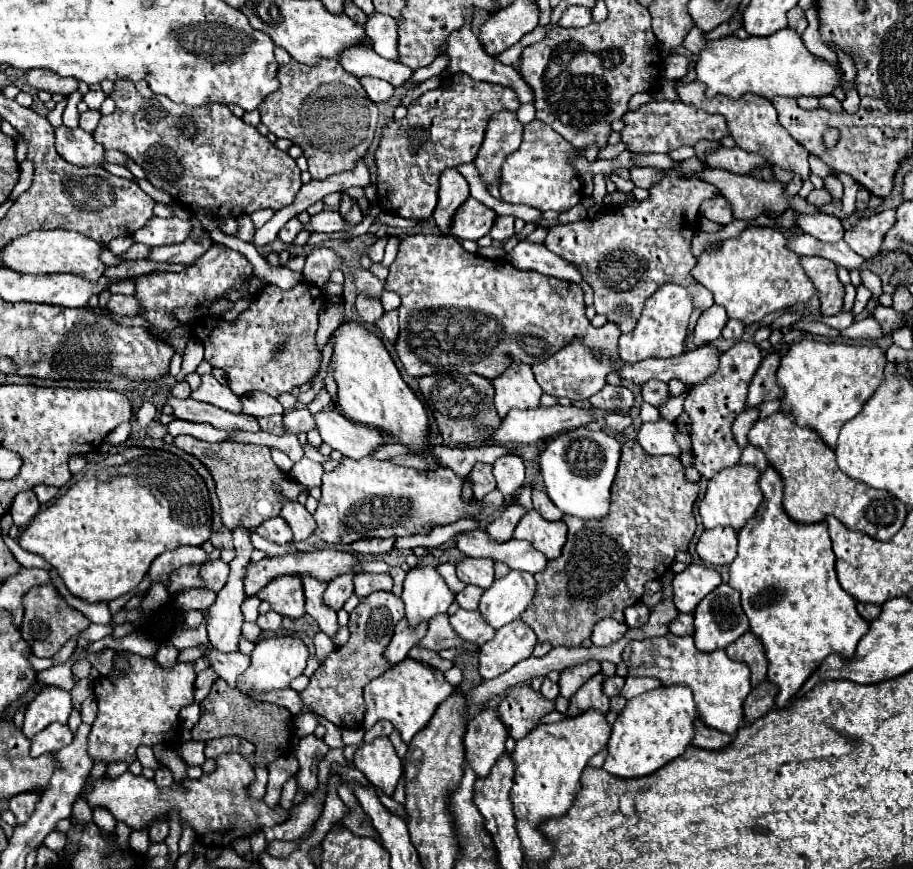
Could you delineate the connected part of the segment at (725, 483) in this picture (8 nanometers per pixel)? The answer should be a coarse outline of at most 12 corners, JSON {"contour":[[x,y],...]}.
{"contour":[[736,463],[708,481],[704,527],[742,529],[762,503],[752,465]]}

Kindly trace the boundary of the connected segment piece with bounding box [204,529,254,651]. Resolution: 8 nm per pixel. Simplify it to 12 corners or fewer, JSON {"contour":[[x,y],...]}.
{"contour":[[234,529],[236,557],[214,605],[208,637],[218,651],[238,651],[248,529]]}

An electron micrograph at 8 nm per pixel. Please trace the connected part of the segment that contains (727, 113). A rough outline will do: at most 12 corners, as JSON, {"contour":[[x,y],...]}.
{"contour":[[676,83],[686,105],[724,115],[738,147],[810,175],[808,151],[768,99],[708,99],[704,83]]}

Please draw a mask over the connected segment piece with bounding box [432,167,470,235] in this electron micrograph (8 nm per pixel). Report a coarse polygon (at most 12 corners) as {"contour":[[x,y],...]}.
{"contour":[[456,167],[440,175],[440,197],[432,215],[448,235],[456,209],[470,195]]}

